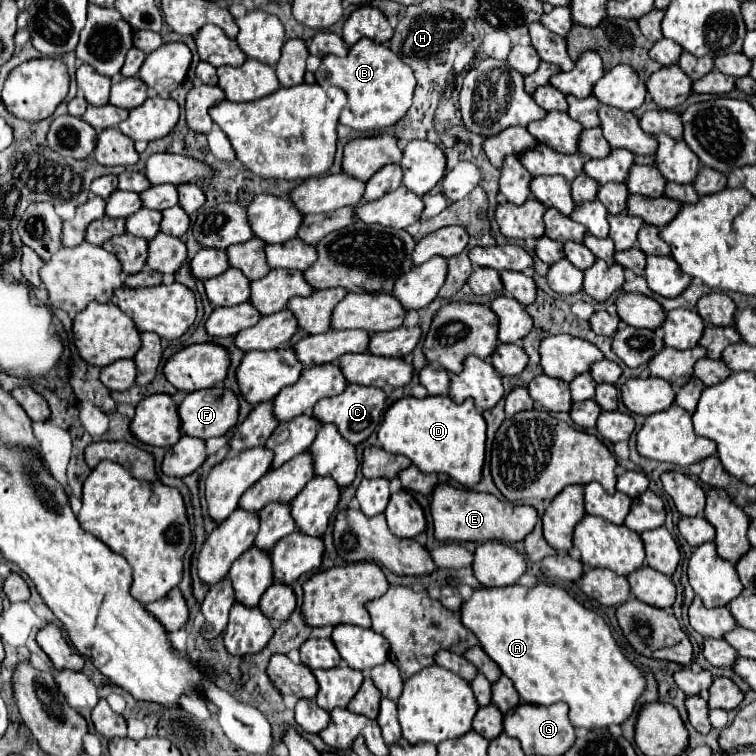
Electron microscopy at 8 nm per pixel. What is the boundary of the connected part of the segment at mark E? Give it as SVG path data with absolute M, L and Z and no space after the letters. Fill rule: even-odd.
M436 485L432 503L434 537L438 541L502 541L516 543L524 541L532 533L538 513L530 505L514 505L510 501L500 501L490 493L478 493L470 489L456 489L452 485Z

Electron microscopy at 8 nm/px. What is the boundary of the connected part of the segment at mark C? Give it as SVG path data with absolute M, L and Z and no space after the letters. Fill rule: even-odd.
M346 385L346 389L336 395L336 397L326 397L320 399L312 413L316 419L320 419L322 423L334 423L340 433L354 445L360 445L362 441L366 441L382 423L384 411L386 411L386 391L384 389L376 389L376 387L366 387L366 385Z

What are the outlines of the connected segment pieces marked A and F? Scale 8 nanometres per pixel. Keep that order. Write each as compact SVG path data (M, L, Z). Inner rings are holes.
M538 583L532 589L524 585L510 587L480 587L474 595L464 601L460 609L462 623L478 637L482 649L490 659L508 675L524 703L552 705L564 701L570 707L570 721L574 727L606 729L610 725L624 723L646 691L646 677L616 645L608 625L600 615L580 605L564 589Z
M212 387L190 393L178 407L184 435L210 439L226 435L238 423L240 399L232 389Z

